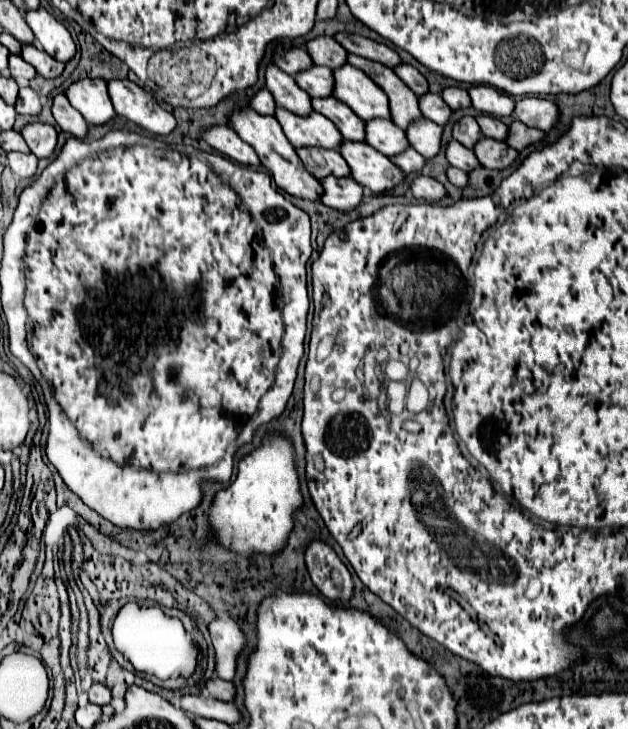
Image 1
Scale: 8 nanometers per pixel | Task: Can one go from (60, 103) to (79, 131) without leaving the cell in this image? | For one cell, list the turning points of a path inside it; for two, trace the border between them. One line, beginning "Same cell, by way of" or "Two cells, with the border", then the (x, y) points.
Same cell, by way of (75, 116)

